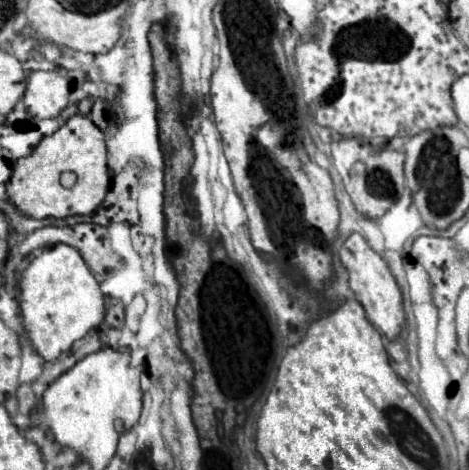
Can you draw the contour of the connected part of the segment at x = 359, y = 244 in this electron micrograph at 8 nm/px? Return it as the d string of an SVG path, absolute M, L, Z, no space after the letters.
M351 233L345 239L345 243L339 249L339 259L349 273L349 287L353 289L355 299L363 305L367 319L379 333L383 333L389 341L393 341L401 333L405 315L403 315L403 297L399 285L395 283L395 277L391 275L387 263L379 257L379 253L375 253L367 245L367 241L359 233Z

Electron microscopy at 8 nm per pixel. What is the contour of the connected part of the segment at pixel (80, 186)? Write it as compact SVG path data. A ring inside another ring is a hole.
M71 117L53 135L43 137L31 155L17 159L5 189L7 199L25 217L65 219L71 215L89 215L109 193L109 167L103 133L93 125L89 117ZM65 171L73 171L77 175L77 183L69 189L59 183L59 175Z

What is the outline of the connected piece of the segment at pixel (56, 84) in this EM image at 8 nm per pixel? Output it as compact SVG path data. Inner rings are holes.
M31 71L21 101L29 117L55 119L69 103L69 81L57 71Z

